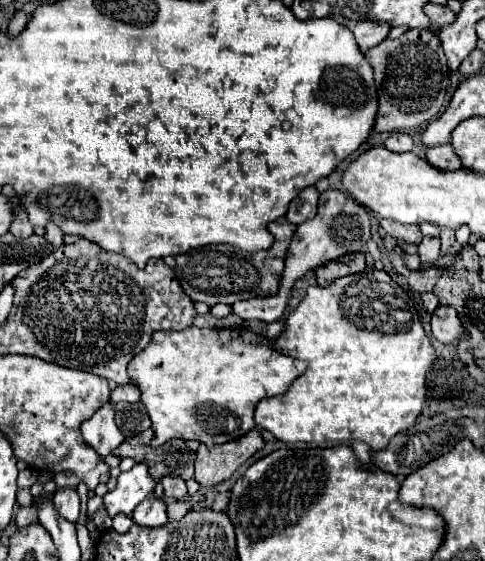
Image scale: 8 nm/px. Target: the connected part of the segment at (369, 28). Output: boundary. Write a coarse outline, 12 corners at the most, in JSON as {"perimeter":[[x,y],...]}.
{"perimeter":[[338,22],[350,28],[362,52],[380,44],[390,30],[382,22]]}

